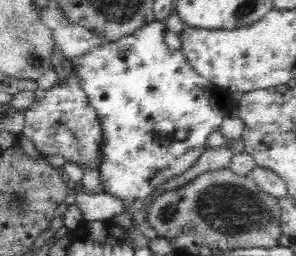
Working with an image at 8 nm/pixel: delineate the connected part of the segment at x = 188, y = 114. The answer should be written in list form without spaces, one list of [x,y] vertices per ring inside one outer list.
[[[155,19],[134,33],[111,41],[104,47],[92,49],[88,55],[70,62],[76,68],[80,86],[100,122],[98,194],[108,194],[120,200],[132,227],[141,232],[150,227],[148,209],[154,201],[154,193],[160,186],[187,173],[196,165],[209,148],[210,133],[221,131],[222,122],[232,108],[227,90],[198,74],[182,50],[172,50],[166,46],[162,37],[164,29],[163,22]]]

